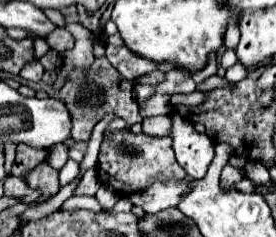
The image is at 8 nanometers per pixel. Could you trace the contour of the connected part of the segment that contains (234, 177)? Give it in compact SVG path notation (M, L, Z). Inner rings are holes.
M227 164L221 172L221 186L228 190L234 187L239 181L243 179L243 175L239 169Z

